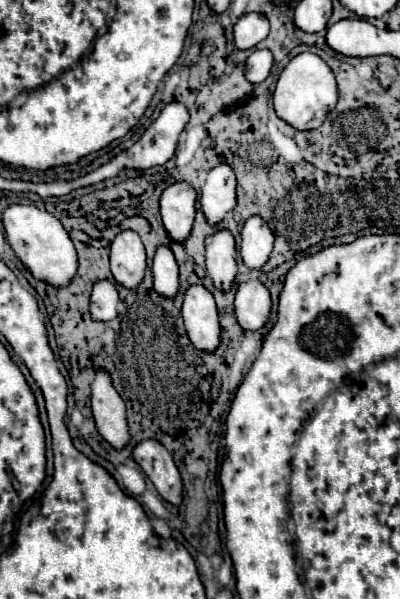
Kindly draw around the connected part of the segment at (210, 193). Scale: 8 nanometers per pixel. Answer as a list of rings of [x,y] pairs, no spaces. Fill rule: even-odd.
[[[217,165],[207,173],[207,181],[201,191],[201,211],[209,225],[217,225],[223,221],[227,213],[235,209],[235,173],[229,165]]]

